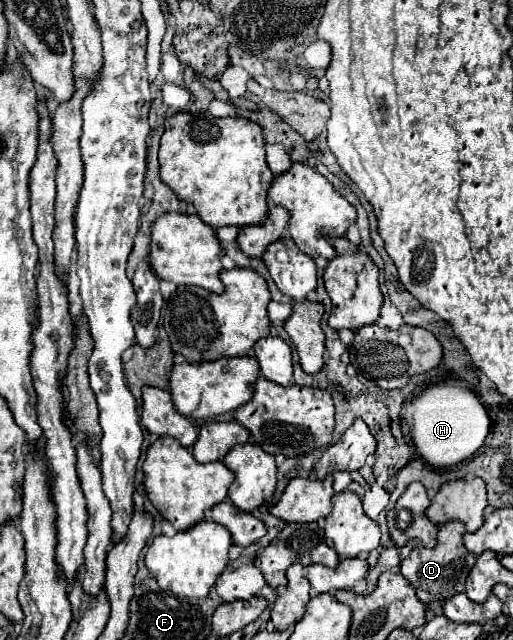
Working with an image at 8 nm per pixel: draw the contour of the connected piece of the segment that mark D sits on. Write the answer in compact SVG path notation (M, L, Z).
M449 521L439 529L437 545L433 549L425 549L423 545L417 545L405 561L401 561L401 573L403 577L417 589L417 597L425 603L425 593L431 593L431 601L445 601L465 589L465 579L475 565L475 555L469 553L463 545L463 533L465 525L461 521Z

